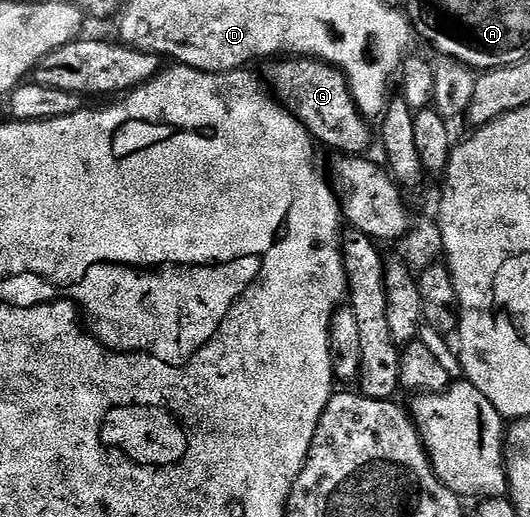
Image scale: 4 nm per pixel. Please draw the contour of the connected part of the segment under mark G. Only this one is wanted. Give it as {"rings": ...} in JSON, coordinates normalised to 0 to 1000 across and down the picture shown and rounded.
{"rings":[[[534,110],[506,120],[502,130],[500,159],[519,190],[555,215],[608,282],[611,277],[647,300],[675,302],[691,294],[685,290],[700,277],[702,240],[677,221],[677,205],[662,184],[662,162],[645,137],[577,110]]]}

